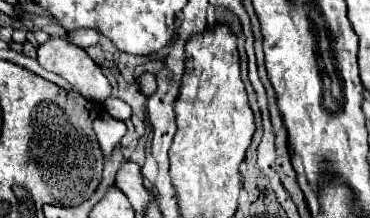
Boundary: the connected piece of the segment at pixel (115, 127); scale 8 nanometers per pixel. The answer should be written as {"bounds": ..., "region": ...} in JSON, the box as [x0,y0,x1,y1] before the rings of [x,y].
{"bounds":[94,111,126,155],"region":[[[102,111],[100,117],[94,121],[94,131],[104,155],[110,155],[120,145],[120,139],[126,135],[126,125],[114,119],[110,113]]]}

